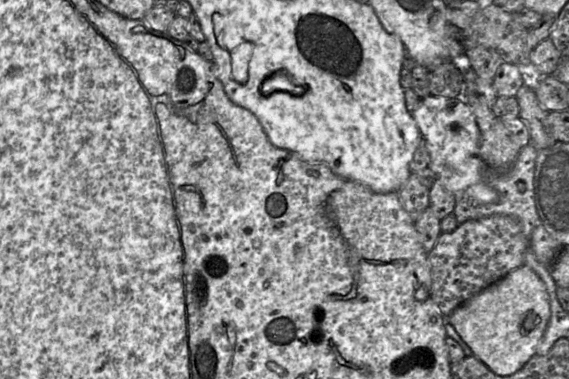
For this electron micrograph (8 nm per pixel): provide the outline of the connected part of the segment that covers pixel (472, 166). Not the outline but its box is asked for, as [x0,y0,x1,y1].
[412,95,499,203]

